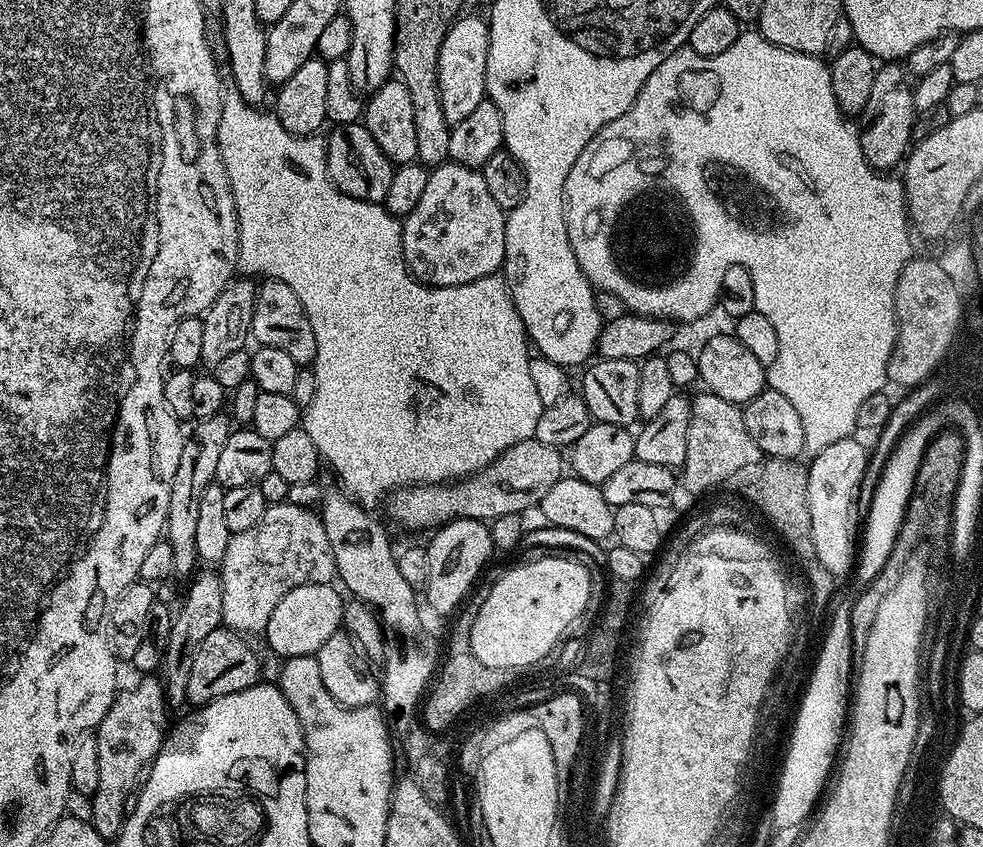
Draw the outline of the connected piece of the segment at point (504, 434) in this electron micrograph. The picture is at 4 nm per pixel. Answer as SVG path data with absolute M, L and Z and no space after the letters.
M300 136L300 144L308 144L308 240L240 240L240 259L238 261L239 271L245 277L267 278L269 280L281 280L290 286L294 293L298 294L298 299L305 307L306 316L310 318L310 324L313 326L314 334L317 336L317 356L314 363L314 371L316 373L316 389L314 390L314 402L308 407L302 416L302 427L306 430L306 434L310 434L310 438L314 438L314 446L319 449L321 457L325 461L330 460L344 476L349 476L356 484L364 484L367 480L373 480L376 484L381 484L387 490L395 489L397 486L411 486L413 484L426 484L434 486L439 482L449 481L451 478L463 478L471 473L479 472L480 469L486 467L492 460L495 460L504 449L516 443L518 440L526 440L536 435L536 427L538 426L538 418L542 411L542 405L538 398L538 390L534 386L534 378L530 378L530 353L528 353L528 344L530 345L530 337L525 331L523 322L520 320L519 311L512 301L512 296L508 290L507 284L499 275L483 276L469 284L459 284L458 286L446 286L445 288L433 288L429 285L420 283L419 280L413 279L408 273L408 268L403 261L401 264L356 264L356 248L364 248L364 232L384 232L384 220L388 220L389 213L385 211L383 203L373 202L370 200L359 200L358 198L350 198L346 194L342 194L333 186L332 181L328 178L326 170L326 160L324 158L324 140L313 136Z

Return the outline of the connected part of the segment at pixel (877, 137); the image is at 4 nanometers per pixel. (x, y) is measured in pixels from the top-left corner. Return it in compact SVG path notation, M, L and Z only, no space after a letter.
M886 64L877 69L867 107L876 120L859 135L860 150L865 163L876 172L887 172L886 170L895 165L897 167L907 155L911 145L910 136L914 134L916 111L912 91L909 84L904 82L903 69L898 67L900 66L896 64Z

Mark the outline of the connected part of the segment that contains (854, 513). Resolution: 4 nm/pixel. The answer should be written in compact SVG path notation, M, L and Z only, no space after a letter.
M849 438L834 442L834 446L826 446L826 450L815 453L811 459L812 464L809 463L807 469L816 548L819 548L824 565L839 578L844 578L847 572L849 575L853 571L858 556L858 529L862 524L860 487L864 484L864 471L868 468L868 452L856 438Z

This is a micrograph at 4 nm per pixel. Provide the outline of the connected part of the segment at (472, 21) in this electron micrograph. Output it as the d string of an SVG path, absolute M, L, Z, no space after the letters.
M482 15L466 16L451 21L436 59L436 90L442 114L448 125L462 122L478 109L486 98L486 54L488 53L488 22Z

